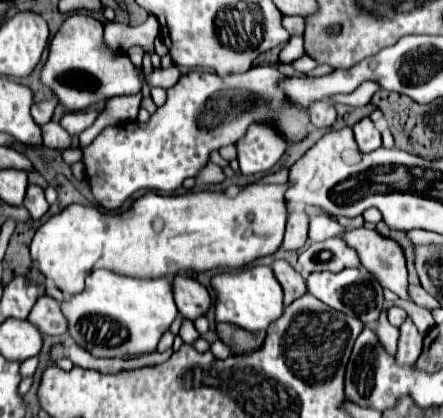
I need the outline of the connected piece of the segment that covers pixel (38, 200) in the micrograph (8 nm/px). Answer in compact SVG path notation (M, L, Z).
M30 185L28 191L26 191L26 199L24 199L24 207L30 211L32 219L34 221L40 221L46 211L50 209L50 205L46 203L46 197L44 197L44 191L36 185Z

